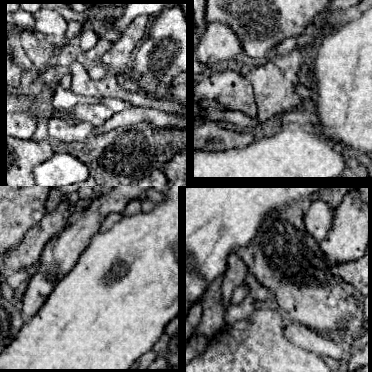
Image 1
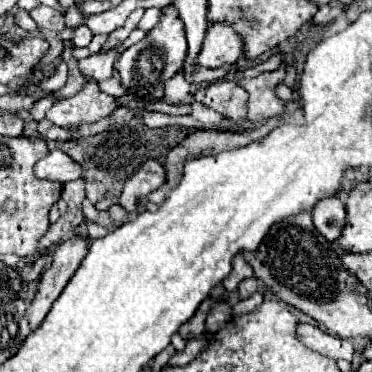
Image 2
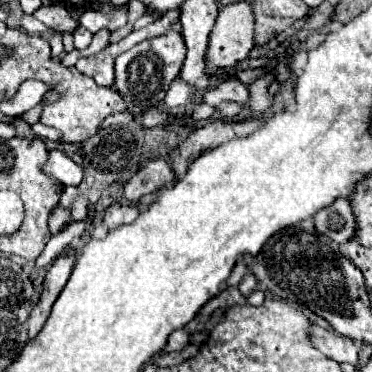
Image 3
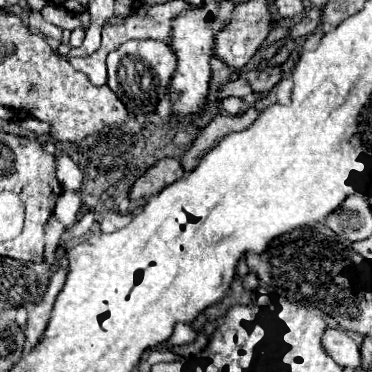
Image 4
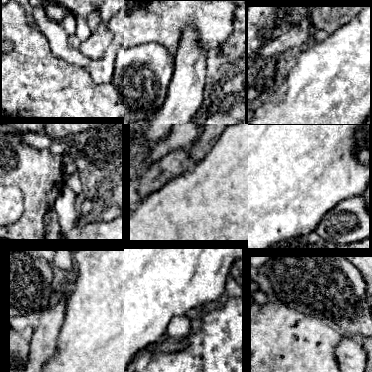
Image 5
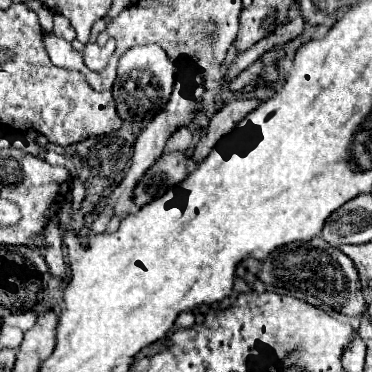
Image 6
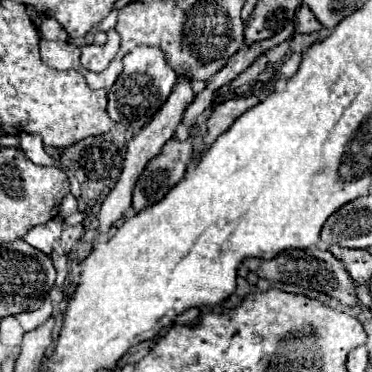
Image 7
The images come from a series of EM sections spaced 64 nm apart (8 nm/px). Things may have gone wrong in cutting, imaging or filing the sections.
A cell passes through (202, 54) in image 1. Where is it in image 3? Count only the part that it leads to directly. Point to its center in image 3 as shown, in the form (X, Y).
(231, 39)

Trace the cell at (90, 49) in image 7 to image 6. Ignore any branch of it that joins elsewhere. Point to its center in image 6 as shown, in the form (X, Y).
(96, 57)

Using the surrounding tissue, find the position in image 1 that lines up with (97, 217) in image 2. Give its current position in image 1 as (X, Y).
(89, 214)

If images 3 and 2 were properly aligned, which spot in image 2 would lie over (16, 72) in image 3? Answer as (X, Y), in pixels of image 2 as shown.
(16, 72)

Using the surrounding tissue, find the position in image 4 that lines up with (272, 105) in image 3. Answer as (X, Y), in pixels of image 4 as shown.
(273, 104)

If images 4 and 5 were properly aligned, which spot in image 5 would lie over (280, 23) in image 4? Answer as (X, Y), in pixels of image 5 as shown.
(275, 29)

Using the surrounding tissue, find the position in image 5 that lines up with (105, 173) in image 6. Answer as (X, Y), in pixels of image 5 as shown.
(102, 164)

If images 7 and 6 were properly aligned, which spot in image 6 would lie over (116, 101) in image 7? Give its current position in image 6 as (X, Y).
(121, 101)

